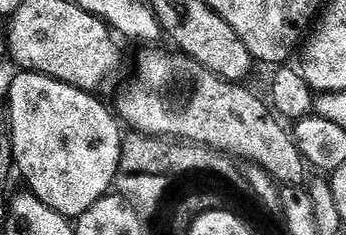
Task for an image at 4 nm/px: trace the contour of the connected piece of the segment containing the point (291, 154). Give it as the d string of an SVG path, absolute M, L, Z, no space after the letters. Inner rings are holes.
M161 48L142 49L145 51L137 58L137 78L141 81L141 86L127 87L122 92L117 106L115 105L120 121L126 127L129 125L130 131L150 138L168 138L208 146L210 150L232 156L234 159L242 158L245 162L253 162L249 164L254 167L267 171L270 179L277 184L301 184L306 181L307 163L297 145L293 143L290 131L286 127L284 130L280 126L282 123L276 117L269 118L270 107L264 101L261 103L248 90L248 85L223 80L215 76L215 72L203 68L203 64L185 57L180 52L164 54L163 51L157 49Z

